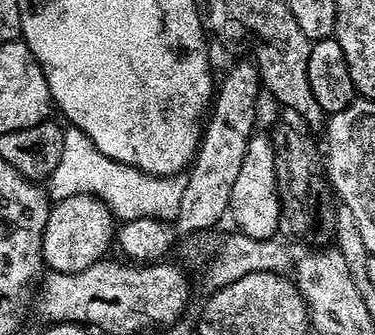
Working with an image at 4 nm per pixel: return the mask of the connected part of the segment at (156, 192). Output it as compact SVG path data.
M70 129L66 131L60 165L56 165L56 173L52 173L48 180L48 194L54 201L73 195L97 196L122 221L127 219L170 221L177 215L182 204L183 186L181 178L147 175L145 171L138 171L127 163L117 163L101 151L83 131Z

